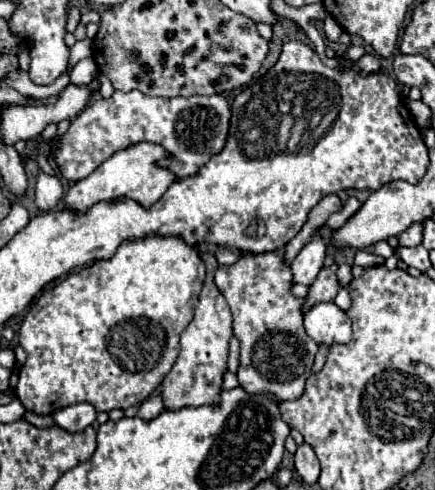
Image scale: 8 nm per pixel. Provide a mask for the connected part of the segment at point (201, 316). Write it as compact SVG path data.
M201 251L201 257L207 265L207 279L203 291L199 293L199 303L195 307L193 321L181 335L181 351L173 365L173 369L163 379L163 403L167 409L181 407L199 407L199 405L215 405L219 401L219 391L223 385L223 373L227 371L227 349L229 339L233 335L233 319L229 305L221 291L215 287L215 271L219 267L215 255Z

